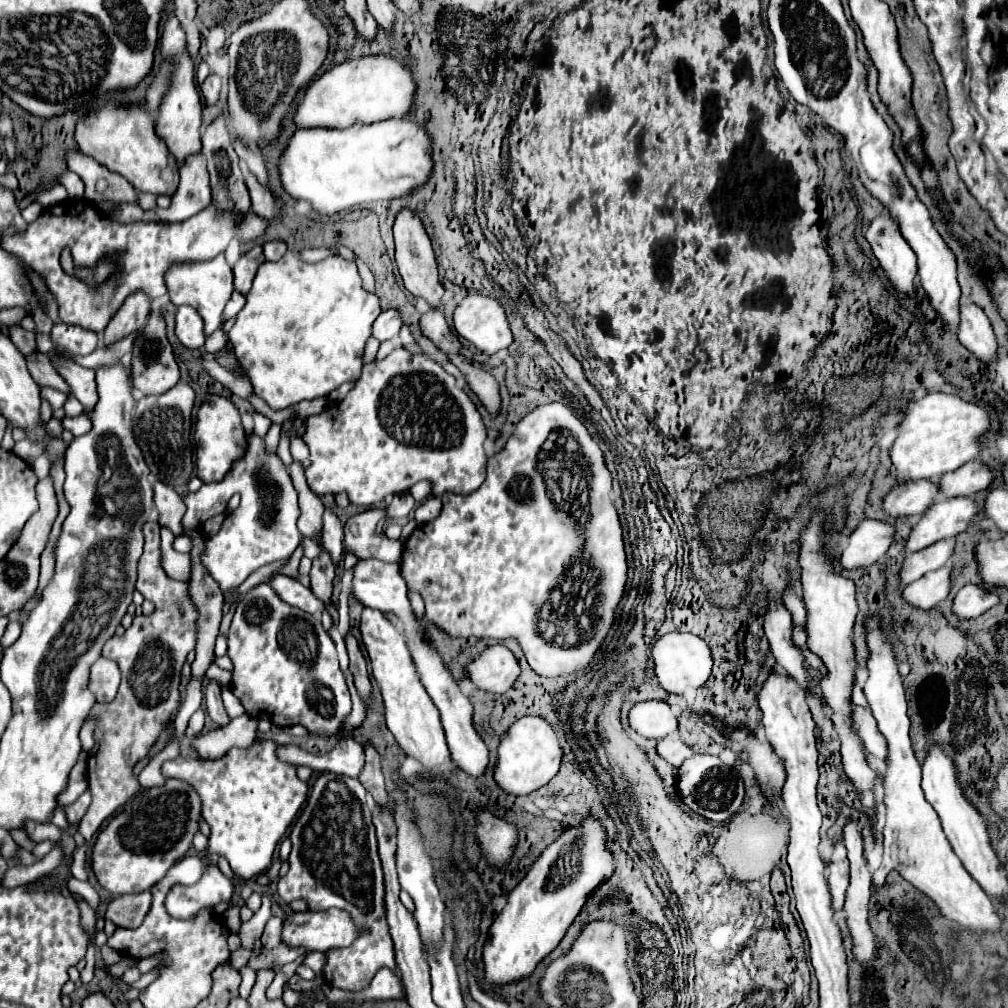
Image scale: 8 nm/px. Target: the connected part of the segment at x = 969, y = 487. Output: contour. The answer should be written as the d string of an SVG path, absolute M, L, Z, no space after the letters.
M971 461L959 467L959 471L953 471L951 475L943 475L939 481L941 491L945 497L957 497L957 495L975 495L979 491L989 489L993 483L993 469L985 465L983 461Z

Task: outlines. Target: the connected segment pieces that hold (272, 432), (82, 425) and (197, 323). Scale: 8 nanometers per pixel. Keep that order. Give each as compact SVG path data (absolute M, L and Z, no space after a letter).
M272 423L265 437L267 452L276 452L280 440L280 431L281 431L281 426Z
M79 415L79 417L65 417L65 419L61 419L61 425L63 425L63 429L69 429L69 431L73 431L73 433L85 433L87 429L91 429L91 421L87 421L83 415Z
M179 307L177 311L177 327L175 333L179 341L189 349L201 349L205 345L205 333L203 333L203 319L193 307Z

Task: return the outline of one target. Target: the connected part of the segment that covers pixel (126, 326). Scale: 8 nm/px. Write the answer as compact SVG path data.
M145 291L131 293L121 305L121 309L109 321L105 329L105 343L111 345L123 335L129 335L131 331L139 329L147 321L149 311L151 311L151 297Z

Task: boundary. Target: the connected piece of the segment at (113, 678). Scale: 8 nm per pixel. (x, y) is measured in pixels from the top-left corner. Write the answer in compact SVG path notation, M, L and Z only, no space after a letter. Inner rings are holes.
M101 657L91 667L91 691L95 691L99 703L109 703L117 695L117 687L121 683L119 665L111 659Z

